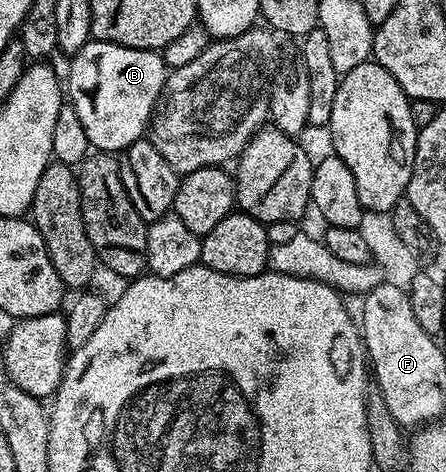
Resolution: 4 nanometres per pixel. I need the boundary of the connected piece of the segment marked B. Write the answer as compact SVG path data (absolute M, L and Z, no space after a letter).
M85 43L69 60L70 87L68 83L68 103L76 109L80 122L84 124L84 133L88 133L91 148L102 153L121 153L128 145L147 134L150 120L162 98L162 89L166 86L168 68L157 51L132 49L115 43Z

